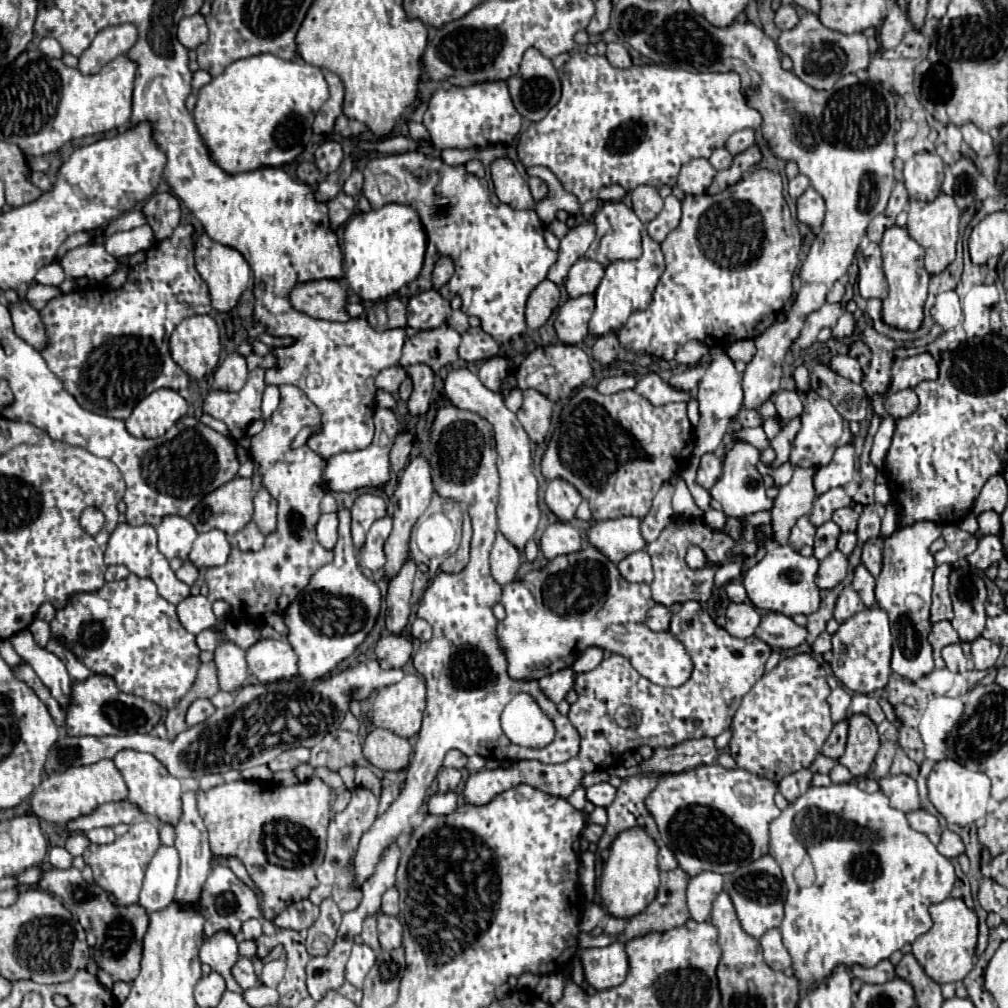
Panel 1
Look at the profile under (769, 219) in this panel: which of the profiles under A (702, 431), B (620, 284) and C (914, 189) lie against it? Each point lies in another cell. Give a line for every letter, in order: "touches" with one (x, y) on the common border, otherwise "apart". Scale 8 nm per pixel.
A: touches (717, 347)
B: touches (653, 291)
C: apart

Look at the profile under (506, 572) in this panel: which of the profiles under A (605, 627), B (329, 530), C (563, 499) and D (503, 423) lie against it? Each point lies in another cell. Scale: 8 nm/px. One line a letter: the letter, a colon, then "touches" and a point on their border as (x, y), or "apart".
A: touches (508, 582)
B: apart
C: apart
D: touches (509, 541)

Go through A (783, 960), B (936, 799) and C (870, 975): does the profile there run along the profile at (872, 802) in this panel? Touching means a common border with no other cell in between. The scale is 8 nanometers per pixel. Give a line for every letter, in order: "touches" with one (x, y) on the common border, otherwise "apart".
A: touches (785, 946)
B: apart
C: touches (871, 965)

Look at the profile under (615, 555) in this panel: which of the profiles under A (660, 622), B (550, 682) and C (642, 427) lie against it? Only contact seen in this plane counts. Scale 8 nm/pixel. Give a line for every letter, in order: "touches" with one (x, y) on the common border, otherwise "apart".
A: apart
B: apart
C: touches (617, 517)

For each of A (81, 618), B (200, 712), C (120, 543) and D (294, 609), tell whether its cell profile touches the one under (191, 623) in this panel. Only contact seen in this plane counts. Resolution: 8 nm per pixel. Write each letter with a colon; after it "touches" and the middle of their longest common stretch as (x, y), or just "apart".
A: touches (181, 623)
B: apart
C: touches (183, 599)
D: apart

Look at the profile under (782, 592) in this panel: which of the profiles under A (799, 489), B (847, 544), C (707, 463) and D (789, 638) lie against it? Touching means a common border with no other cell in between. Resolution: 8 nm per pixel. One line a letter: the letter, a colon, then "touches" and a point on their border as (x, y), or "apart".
A: touches (779, 542)
B: apart
C: apart
D: touches (778, 611)

